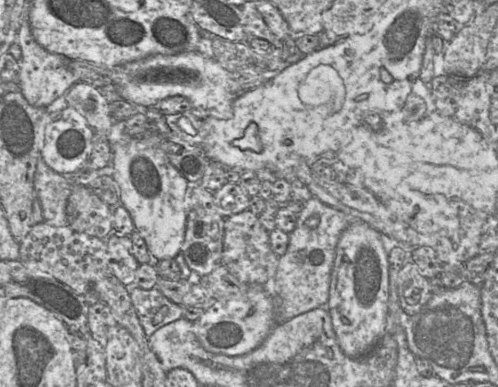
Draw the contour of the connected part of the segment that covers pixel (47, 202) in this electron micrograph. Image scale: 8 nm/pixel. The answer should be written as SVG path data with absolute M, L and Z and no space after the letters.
M39 156L34 175L35 196L41 203L44 221L67 226L66 205L71 192L67 176L52 170Z

